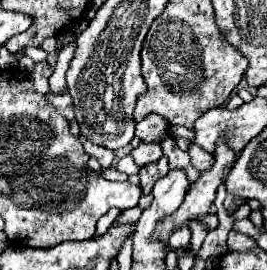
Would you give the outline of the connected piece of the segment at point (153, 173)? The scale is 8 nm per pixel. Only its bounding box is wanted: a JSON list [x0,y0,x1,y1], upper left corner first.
[140,155,170,195]

